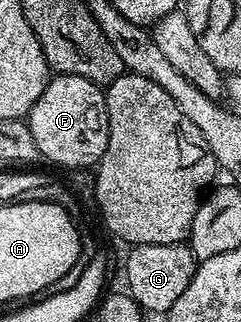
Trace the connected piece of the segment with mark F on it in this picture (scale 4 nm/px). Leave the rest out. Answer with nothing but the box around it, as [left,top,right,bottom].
[28,73,108,171]

